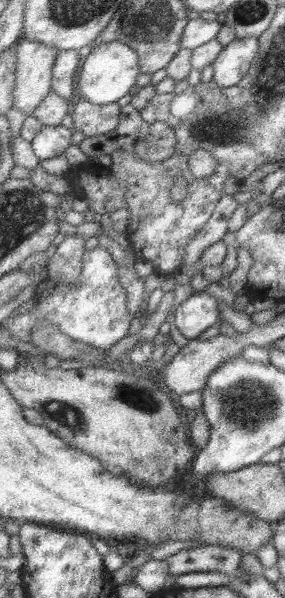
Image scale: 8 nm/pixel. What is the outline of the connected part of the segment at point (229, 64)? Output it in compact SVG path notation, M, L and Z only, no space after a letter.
M246 36L231 40L211 62L213 68L212 80L216 86L226 88L232 86L248 72L258 49L258 37Z

